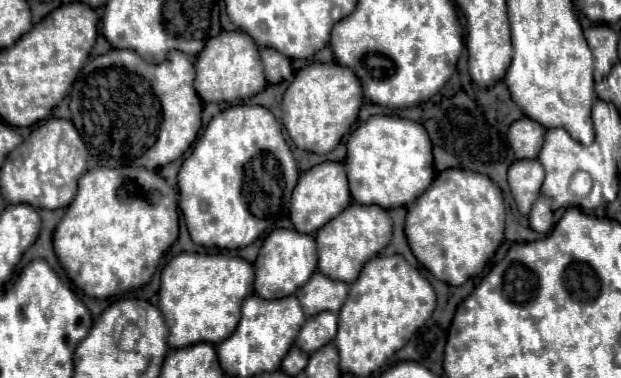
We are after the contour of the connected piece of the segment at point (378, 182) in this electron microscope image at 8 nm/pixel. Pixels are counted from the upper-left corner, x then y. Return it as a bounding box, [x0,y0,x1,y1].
[346,116,434,208]

